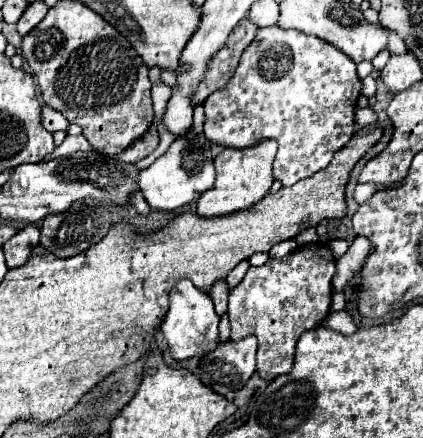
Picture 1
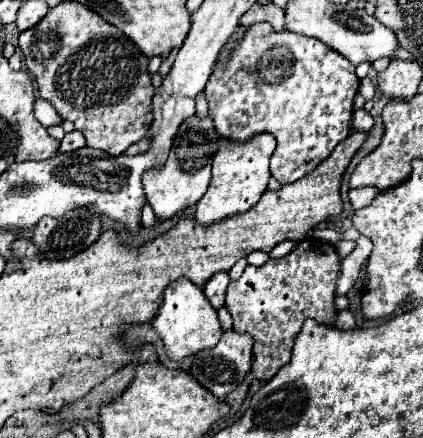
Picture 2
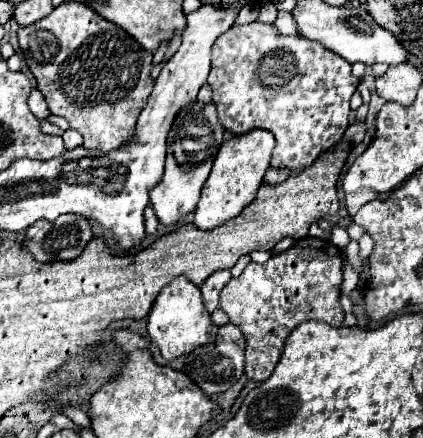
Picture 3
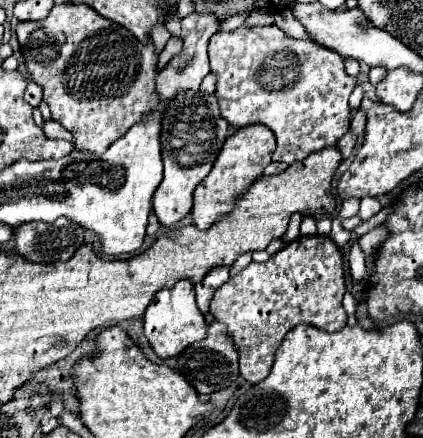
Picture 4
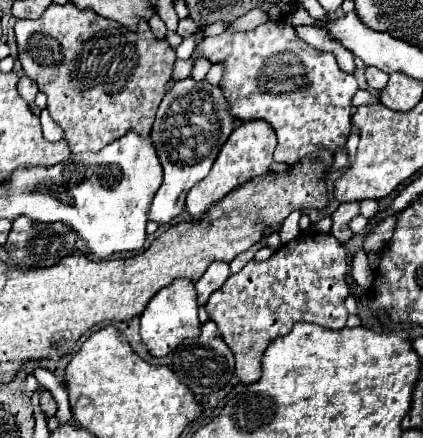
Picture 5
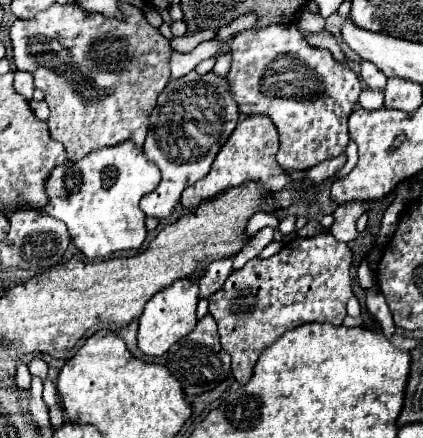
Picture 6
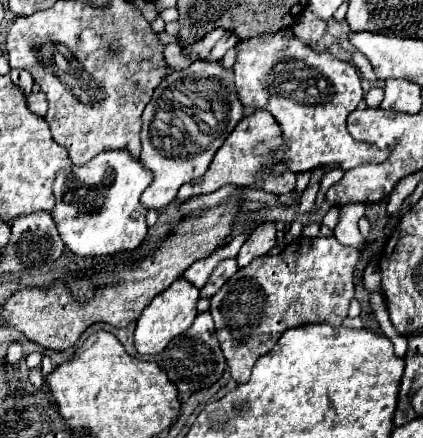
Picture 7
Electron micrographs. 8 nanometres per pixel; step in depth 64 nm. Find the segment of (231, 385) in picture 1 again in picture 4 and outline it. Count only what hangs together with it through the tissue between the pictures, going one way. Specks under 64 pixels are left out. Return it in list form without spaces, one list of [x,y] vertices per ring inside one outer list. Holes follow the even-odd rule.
[[[212,322],[208,326],[208,336],[188,346],[178,356],[178,372],[196,388],[200,396],[208,396],[212,392],[230,386],[240,376],[240,370],[238,370],[238,350],[234,340],[228,336],[228,326],[220,322]]]

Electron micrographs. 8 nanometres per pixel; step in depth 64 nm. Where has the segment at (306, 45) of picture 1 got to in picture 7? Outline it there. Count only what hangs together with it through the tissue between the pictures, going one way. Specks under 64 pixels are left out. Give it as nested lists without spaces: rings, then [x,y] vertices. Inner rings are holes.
[[[282,30],[256,36],[252,40],[240,40],[236,48],[238,54],[232,66],[236,94],[246,108],[268,110],[276,118],[288,146],[284,154],[284,162],[288,170],[298,174],[332,162],[338,162],[340,168],[350,170],[356,164],[364,164],[364,160],[380,162],[388,158],[390,149],[364,148],[364,144],[356,144],[356,140],[352,140],[352,136],[346,130],[346,116],[352,110],[356,110],[356,106],[364,96],[358,70],[352,64],[342,62],[334,56],[326,56],[328,52],[316,52],[308,44],[304,44],[298,36],[288,36],[288,34],[284,36]],[[168,44],[166,46],[166,52],[164,52],[164,58],[168,62],[168,66],[174,70],[174,72],[180,72],[180,70],[186,70],[192,62],[200,60],[198,56],[184,56],[182,48],[178,44]]]

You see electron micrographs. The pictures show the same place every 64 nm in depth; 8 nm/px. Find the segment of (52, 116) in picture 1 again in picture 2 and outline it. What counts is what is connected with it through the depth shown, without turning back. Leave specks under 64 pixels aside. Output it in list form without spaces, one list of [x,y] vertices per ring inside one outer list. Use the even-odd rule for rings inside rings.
[[[36,98],[34,102],[34,114],[36,114],[36,120],[48,128],[48,126],[60,126],[64,120],[60,118],[60,114],[42,98]]]

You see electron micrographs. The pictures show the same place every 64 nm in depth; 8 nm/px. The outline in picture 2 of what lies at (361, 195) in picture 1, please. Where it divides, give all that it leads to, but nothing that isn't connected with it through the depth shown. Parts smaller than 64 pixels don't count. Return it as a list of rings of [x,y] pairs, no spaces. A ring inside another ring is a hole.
[[[364,186],[364,188],[354,188],[350,190],[350,202],[354,208],[362,208],[368,206],[376,196],[376,188],[372,186]]]

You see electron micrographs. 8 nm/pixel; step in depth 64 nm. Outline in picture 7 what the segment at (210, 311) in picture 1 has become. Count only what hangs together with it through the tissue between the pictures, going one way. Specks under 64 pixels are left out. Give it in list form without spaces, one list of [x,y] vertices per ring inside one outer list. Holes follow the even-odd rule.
[[[178,278],[174,280],[172,286],[168,286],[164,292],[160,292],[146,308],[144,314],[138,318],[136,324],[136,332],[134,332],[134,342],[136,342],[136,350],[140,354],[160,354],[168,342],[172,338],[176,338],[178,334],[186,332],[194,318],[196,318],[196,302],[200,298],[200,292],[194,284],[190,284],[186,278]]]

